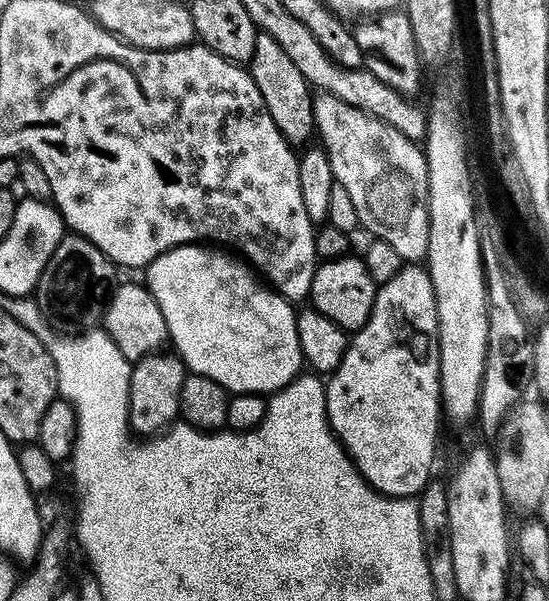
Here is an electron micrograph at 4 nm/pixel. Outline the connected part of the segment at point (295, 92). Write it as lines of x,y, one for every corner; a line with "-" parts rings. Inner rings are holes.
261,31
257,34
257,42
253,42
253,58
249,71
257,90
261,90
261,98
265,98
265,110
269,110
269,118
273,118
277,130
281,130
288,144
310,145
316,135
313,89
305,74
297,70
295,63
286,56
285,50
276,40
269,38
269,34

